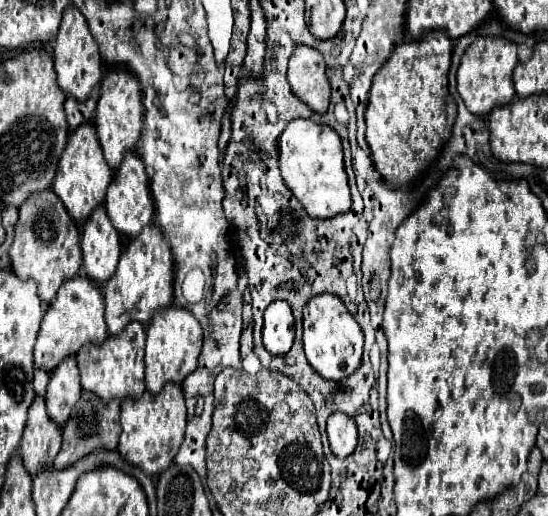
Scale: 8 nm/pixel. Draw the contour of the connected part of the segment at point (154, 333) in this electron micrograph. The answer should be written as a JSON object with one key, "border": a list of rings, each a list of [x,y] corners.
{"border":[[[168,307],[154,315],[146,329],[146,389],[148,393],[160,393],[160,389],[170,383],[182,383],[192,369],[198,367],[198,357],[202,349],[202,327],[198,319],[188,309]]]}

